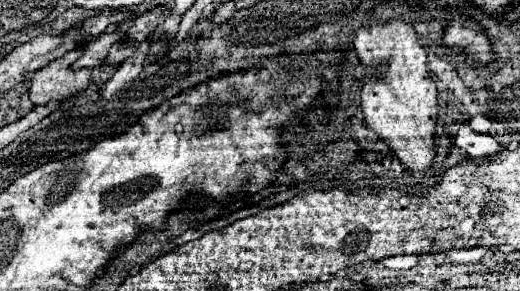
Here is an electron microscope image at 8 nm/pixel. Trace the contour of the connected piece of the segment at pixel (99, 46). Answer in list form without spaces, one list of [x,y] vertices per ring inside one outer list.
[[[101,33],[99,37],[87,41],[87,45],[83,47],[83,55],[81,59],[77,59],[73,63],[73,69],[83,69],[83,67],[101,67],[103,61],[107,59],[109,47],[119,41],[121,33]]]

